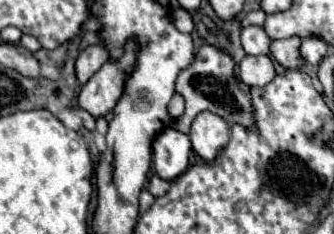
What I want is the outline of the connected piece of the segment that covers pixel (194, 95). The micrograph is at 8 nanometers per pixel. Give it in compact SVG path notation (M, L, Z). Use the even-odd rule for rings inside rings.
M203 44L189 68L185 68L177 78L177 92L185 98L185 112L175 120L175 128L189 134L189 126L193 118L203 112L211 110L215 114L221 114L229 124L241 122L241 126L253 128L253 106L249 102L249 86L237 82L233 74L233 60L231 56L223 54L215 46Z

